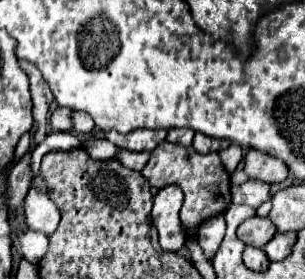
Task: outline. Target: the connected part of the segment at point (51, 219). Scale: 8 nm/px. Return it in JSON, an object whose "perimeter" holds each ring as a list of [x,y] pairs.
{"perimeter":[[[30,188],[24,208],[26,208],[26,226],[28,228],[40,230],[48,236],[58,228],[60,210],[58,206],[54,206],[54,202],[46,194]]]}

